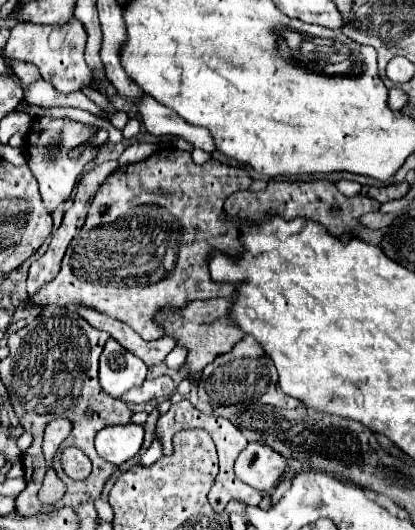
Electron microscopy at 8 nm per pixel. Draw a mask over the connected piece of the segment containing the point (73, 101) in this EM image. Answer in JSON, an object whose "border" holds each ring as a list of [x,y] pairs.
{"border":[[[35,81],[31,85],[21,85],[23,87],[23,101],[31,105],[45,105],[45,107],[79,107],[85,109],[97,117],[103,117],[105,111],[99,109],[91,99],[85,97],[85,93],[69,93],[69,95],[59,95],[47,81]]]}

